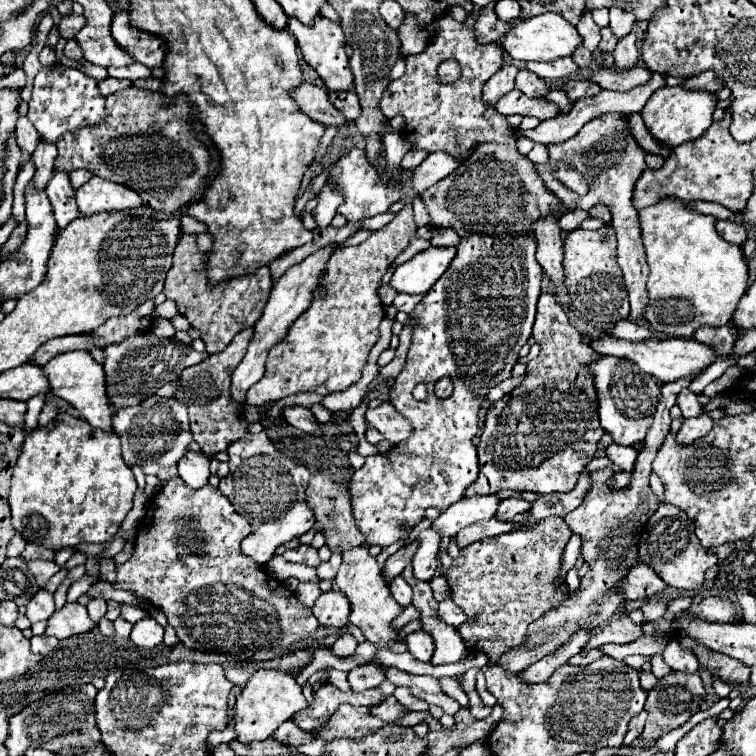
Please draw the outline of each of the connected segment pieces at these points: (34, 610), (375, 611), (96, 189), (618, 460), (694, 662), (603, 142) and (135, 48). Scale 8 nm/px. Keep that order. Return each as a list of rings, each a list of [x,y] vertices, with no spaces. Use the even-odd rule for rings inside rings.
[[[40,589],[26,605],[26,617],[30,619],[30,623],[46,621],[52,613],[54,613],[54,597],[46,589]]]
[[[366,545],[348,549],[342,553],[342,565],[340,565],[340,571],[338,571],[334,583],[336,583],[338,591],[342,591],[350,601],[350,607],[352,607],[350,623],[360,627],[364,637],[370,643],[374,643],[378,647],[386,647],[390,641],[398,639],[398,631],[390,629],[390,623],[394,617],[398,617],[402,613],[402,607],[390,595],[390,591],[382,579],[380,567],[378,567],[376,559],[370,557]]]
[[[92,177],[76,191],[76,203],[82,215],[94,215],[102,211],[132,211],[142,205],[142,199],[126,185]]]
[[[614,443],[614,445],[608,447],[608,457],[610,457],[612,463],[618,465],[622,471],[634,471],[638,451],[632,449],[632,447],[620,447],[620,445]]]
[[[668,641],[664,653],[662,653],[664,661],[668,663],[670,669],[674,671],[682,671],[682,673],[696,673],[700,669],[696,655],[688,653],[686,649],[680,649],[680,645],[676,645],[676,641]]]
[[[608,113],[604,117],[596,117],[592,121],[588,121],[588,125],[584,125],[580,129],[580,133],[576,137],[572,137],[572,141],[564,141],[560,145],[548,145],[548,155],[550,155],[550,163],[548,165],[536,165],[536,171],[540,173],[540,177],[544,179],[544,185],[556,193],[564,205],[568,205],[568,209],[590,209],[592,205],[608,205],[608,209],[612,211],[612,227],[616,231],[618,237],[618,265],[624,273],[624,283],[628,289],[628,297],[630,297],[630,319],[632,321],[644,321],[644,313],[648,307],[648,289],[646,289],[646,281],[650,275],[648,263],[646,263],[646,253],[642,247],[642,235],[640,235],[640,221],[638,221],[638,211],[632,203],[632,195],[634,195],[634,185],[640,179],[642,171],[646,169],[644,163],[644,151],[638,147],[638,143],[634,141],[634,137],[628,133],[626,129],[626,121],[624,115],[620,113]],[[564,161],[570,167],[574,167],[578,173],[582,173],[588,181],[588,193],[584,197],[576,197],[574,191],[570,191],[564,183],[560,183],[554,177],[554,169],[556,163]]]
[[[118,11],[112,19],[112,37],[120,43],[138,63],[154,69],[162,67],[166,59],[166,41],[158,35],[140,31],[130,25],[130,13]]]

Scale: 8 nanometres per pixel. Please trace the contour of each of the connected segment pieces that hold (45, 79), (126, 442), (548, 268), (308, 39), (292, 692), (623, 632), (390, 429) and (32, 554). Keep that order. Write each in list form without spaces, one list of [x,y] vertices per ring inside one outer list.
[[[54,63],[50,67],[42,67],[40,73],[34,79],[32,99],[28,103],[28,119],[38,129],[42,139],[50,145],[54,145],[62,133],[74,131],[80,127],[98,125],[108,115],[104,105],[104,95],[98,91],[98,81],[84,75],[82,71],[74,67],[66,67],[60,63]]]
[[[152,395],[138,405],[120,407],[112,423],[114,423],[114,431],[122,439],[124,461],[128,465],[138,465],[146,475],[156,475],[160,469],[174,467],[178,459],[188,451],[188,445],[192,443],[188,409],[174,397],[164,399]]]
[[[546,217],[546,221],[536,221],[536,241],[538,241],[538,253],[536,259],[540,267],[544,269],[544,275],[554,285],[564,283],[564,269],[562,269],[562,229],[558,227],[556,217]]]
[[[318,17],[314,21],[314,25],[310,25],[310,27],[296,21],[296,19],[290,19],[288,27],[298,41],[298,47],[302,51],[304,61],[322,77],[324,85],[330,91],[350,91],[354,87],[354,77],[352,77],[352,71],[350,71],[350,65],[348,65],[348,55],[344,53],[346,39],[344,39],[340,25],[328,21],[326,17]]]
[[[260,669],[250,677],[250,681],[242,689],[242,693],[236,697],[236,705],[234,705],[236,739],[240,743],[252,743],[256,739],[258,741],[268,739],[280,727],[280,723],[284,723],[294,713],[298,713],[306,707],[308,707],[308,701],[302,693],[302,687],[296,683],[296,679],[290,673]]]
[[[620,615],[618,619],[608,621],[598,633],[592,633],[586,649],[594,649],[594,647],[600,647],[604,643],[620,643],[620,645],[622,643],[632,643],[642,635],[644,635],[642,625],[634,623],[628,615]]]
[[[382,403],[376,409],[368,407],[364,417],[366,417],[366,423],[376,427],[384,435],[384,439],[388,439],[392,445],[396,441],[404,441],[408,437],[408,433],[412,431],[412,425],[408,425],[408,421],[404,421],[404,417],[398,417],[396,409],[392,409],[390,403]]]
[[[28,543],[22,553],[22,559],[48,559],[50,561],[50,559],[54,559],[54,555],[56,555],[56,551],[52,551],[52,549],[46,549],[36,543]]]

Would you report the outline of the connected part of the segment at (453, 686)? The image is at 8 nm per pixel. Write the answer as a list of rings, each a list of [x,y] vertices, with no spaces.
[[[440,677],[440,687],[446,695],[454,697],[462,707],[468,707],[468,697],[466,697],[466,693],[462,691],[462,687],[458,685],[458,681],[454,677]]]

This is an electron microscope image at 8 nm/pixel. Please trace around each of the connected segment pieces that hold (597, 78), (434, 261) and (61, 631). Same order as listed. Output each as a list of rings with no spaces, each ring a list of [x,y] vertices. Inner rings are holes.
[[[632,67],[628,71],[616,71],[616,69],[600,69],[592,75],[592,81],[598,83],[602,89],[612,91],[630,91],[638,85],[648,83],[652,73],[646,67]]]
[[[430,247],[400,265],[390,279],[390,287],[398,293],[424,295],[444,275],[454,255],[454,247]]]
[[[66,603],[60,611],[56,611],[48,619],[46,635],[52,635],[56,639],[66,639],[78,633],[86,633],[94,627],[96,623],[88,617],[86,607],[82,607],[80,603]]]

